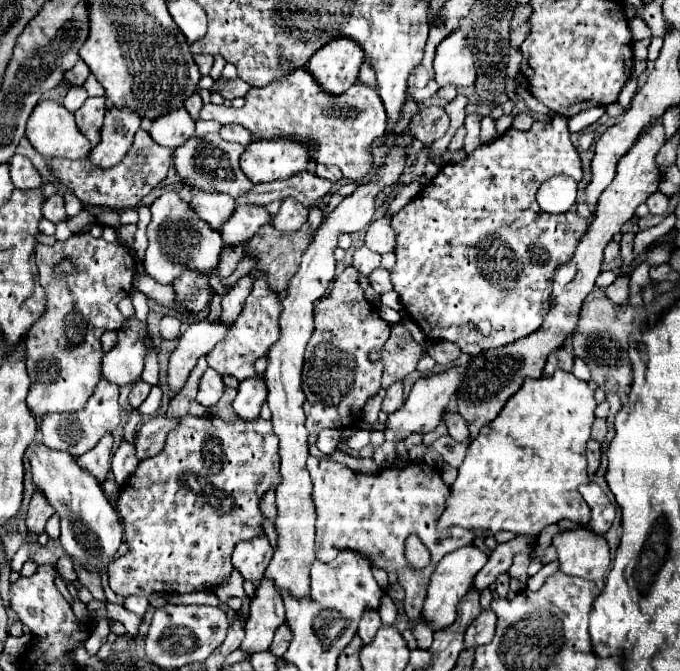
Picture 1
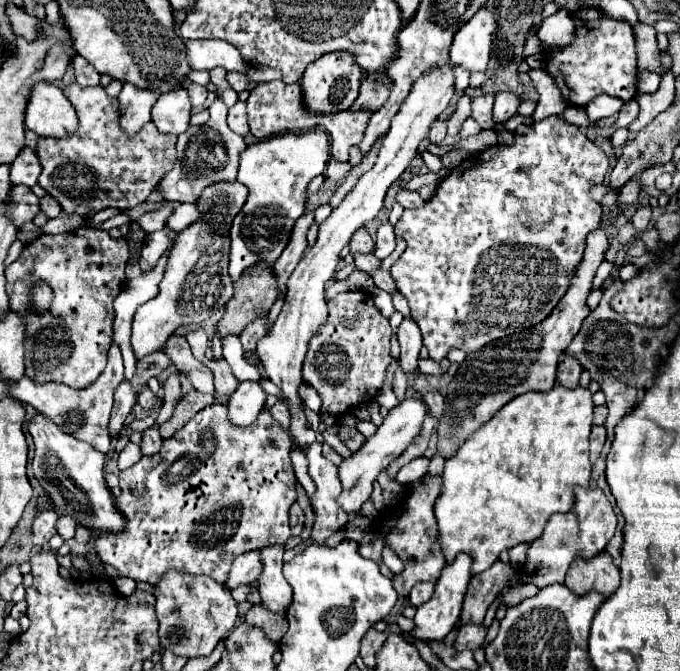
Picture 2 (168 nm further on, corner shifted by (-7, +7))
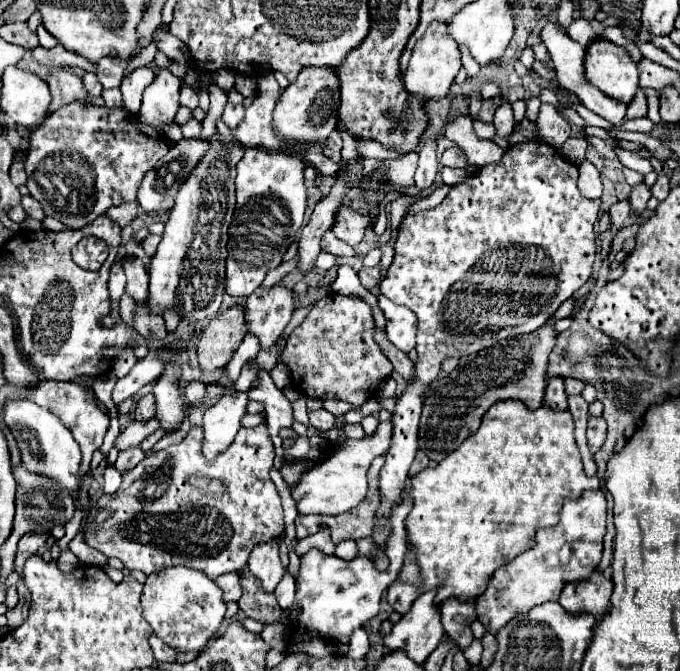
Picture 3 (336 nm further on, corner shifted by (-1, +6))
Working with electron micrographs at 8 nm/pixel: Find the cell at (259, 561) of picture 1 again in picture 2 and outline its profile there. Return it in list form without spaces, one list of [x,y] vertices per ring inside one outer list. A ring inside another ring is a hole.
[[[261,550],[259,552],[245,552],[233,560],[233,568],[229,572],[227,588],[237,588],[239,584],[253,584],[259,578],[261,568]]]

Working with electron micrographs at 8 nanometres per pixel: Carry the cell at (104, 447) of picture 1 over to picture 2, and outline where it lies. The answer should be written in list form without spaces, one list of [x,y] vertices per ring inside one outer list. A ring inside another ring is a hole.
[[[125,380],[121,384],[121,388],[115,392],[115,406],[113,406],[111,420],[109,420],[109,434],[113,438],[119,438],[121,428],[123,428],[123,422],[129,416],[129,412],[133,410],[133,406],[135,406],[135,390]]]

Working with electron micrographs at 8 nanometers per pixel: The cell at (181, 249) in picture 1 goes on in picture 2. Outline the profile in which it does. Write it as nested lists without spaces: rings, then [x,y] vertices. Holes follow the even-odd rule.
[[[159,258],[159,262],[155,264],[155,268],[151,272],[147,272],[141,278],[135,280],[127,280],[121,287],[121,294],[115,298],[115,328],[113,328],[113,340],[119,344],[119,348],[123,350],[123,360],[125,360],[125,376],[127,380],[131,380],[133,372],[135,372],[135,364],[137,358],[133,356],[131,344],[129,344],[129,336],[131,336],[131,320],[135,310],[145,304],[147,300],[155,298],[157,294],[157,284],[163,278],[165,272],[165,264],[167,258]]]

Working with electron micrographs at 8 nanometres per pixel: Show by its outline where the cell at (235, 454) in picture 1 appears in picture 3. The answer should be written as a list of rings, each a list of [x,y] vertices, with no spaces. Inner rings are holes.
[[[257,425],[253,429],[241,429],[235,441],[229,445],[229,449],[219,457],[215,457],[213,461],[207,461],[203,457],[201,445],[203,445],[203,431],[201,427],[193,427],[179,445],[147,455],[145,461],[141,461],[137,467],[127,471],[123,475],[121,489],[113,495],[103,495],[97,501],[97,505],[89,511],[83,529],[87,545],[101,551],[105,557],[121,559],[127,569],[139,569],[145,575],[153,571],[161,571],[171,565],[185,565],[189,569],[203,571],[207,577],[215,579],[227,571],[241,569],[247,563],[247,557],[257,543],[279,537],[283,533],[283,507],[279,493],[269,477],[269,469],[273,467],[273,459],[275,459],[275,447],[267,427]],[[191,475],[221,479],[225,483],[225,493],[209,495],[193,487],[189,483]]]

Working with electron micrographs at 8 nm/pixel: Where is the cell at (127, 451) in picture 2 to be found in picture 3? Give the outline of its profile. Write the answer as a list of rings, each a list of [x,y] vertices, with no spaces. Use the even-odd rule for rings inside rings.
[[[105,467],[105,473],[103,473],[103,487],[101,491],[103,493],[115,493],[121,485],[121,473],[115,469],[115,467]]]

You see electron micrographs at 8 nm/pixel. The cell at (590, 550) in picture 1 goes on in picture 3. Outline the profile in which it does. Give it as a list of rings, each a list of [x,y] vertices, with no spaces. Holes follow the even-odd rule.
[[[593,571],[593,575],[587,581],[565,585],[559,597],[559,605],[569,615],[589,613],[597,621],[601,621],[609,609],[611,591],[613,591],[613,583],[609,583],[603,573]]]

